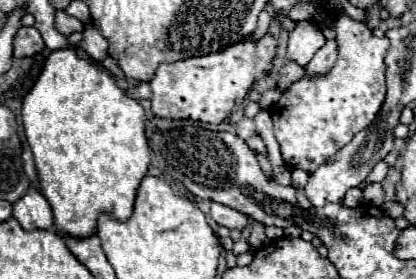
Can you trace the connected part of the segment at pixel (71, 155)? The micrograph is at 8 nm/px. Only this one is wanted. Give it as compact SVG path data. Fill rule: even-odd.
M75 32L67 37L69 41L69 47L65 49L57 49L57 51L51 51L51 55L47 57L45 65L43 65L43 71L37 79L37 83L31 87L31 91L25 95L25 99L22 99L21 119L22 125L25 127L25 135L27 135L27 143L33 151L33 159L35 159L35 169L39 173L39 181L41 181L41 193L47 197L47 201L51 203L51 209L53 209L53 215L55 215L55 229L59 229L59 233L67 233L67 235L73 235L73 237L89 237L95 233L95 227L97 227L97 215L101 211L107 211L111 213L115 219L119 221L125 221L131 217L131 211L133 211L133 203L135 203L135 195L137 195L137 187L141 183L141 179L145 177L147 173L147 167L149 167L149 143L147 143L147 137L145 137L145 109L139 105L139 101L131 99L123 87L117 85L115 77L109 73L109 69L105 69L103 65L95 65L91 63L89 59L83 59L77 55L77 49L81 49L82 33Z

